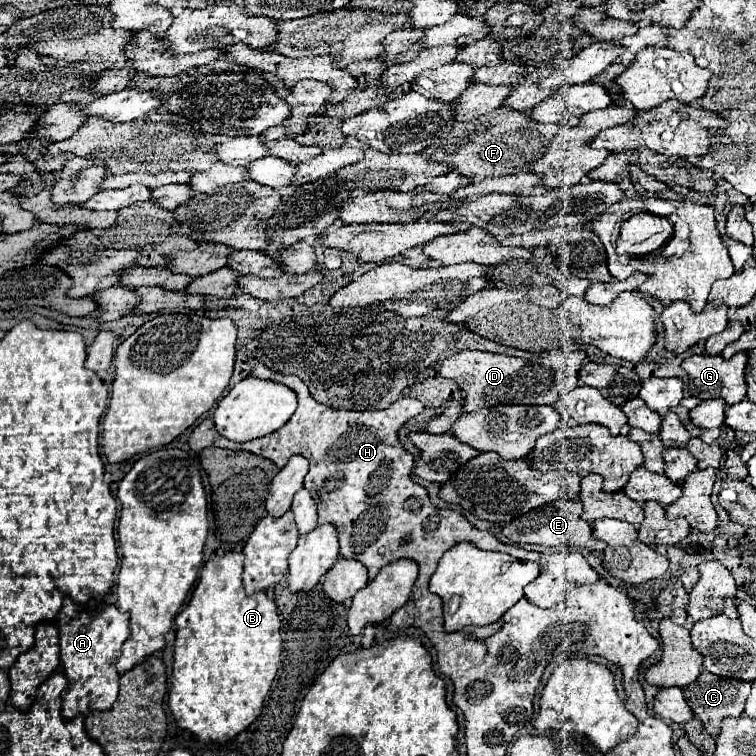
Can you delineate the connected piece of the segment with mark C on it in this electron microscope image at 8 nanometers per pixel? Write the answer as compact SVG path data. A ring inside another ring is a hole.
M703 671L695 679L695 683L691 683L689 687L685 687L683 691L685 691L685 701L693 709L695 717L701 719L701 723L705 727L705 733L709 733L711 737L717 737L717 731L721 731L721 721L725 717L741 717L743 715L745 701L747 701L749 691L751 691L751 683L737 681L737 679L717 677L717 675L709 673L709 671Z

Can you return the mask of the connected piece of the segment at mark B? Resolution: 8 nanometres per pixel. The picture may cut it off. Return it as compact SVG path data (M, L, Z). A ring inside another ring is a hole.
M241 551L213 555L213 559L203 565L199 581L183 611L175 617L175 659L167 705L179 727L189 729L201 741L225 743L247 729L259 717L265 695L269 693L269 687L281 665L281 621L277 617L277 605L267 597L265 591L247 595L241 573Z

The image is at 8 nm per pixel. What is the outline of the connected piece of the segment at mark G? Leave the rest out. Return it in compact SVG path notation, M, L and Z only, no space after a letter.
M741 351L733 355L731 359L723 359L721 355L691 355L687 357L681 367L689 375L689 391L691 395L699 399L715 399L721 397L729 405L739 403L747 395L747 383L745 383L745 367L747 367L747 355L749 351Z

